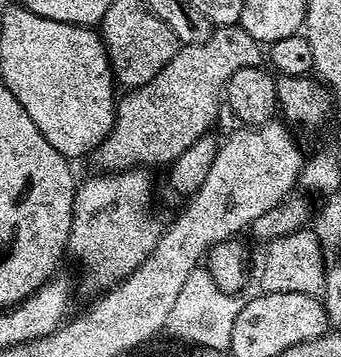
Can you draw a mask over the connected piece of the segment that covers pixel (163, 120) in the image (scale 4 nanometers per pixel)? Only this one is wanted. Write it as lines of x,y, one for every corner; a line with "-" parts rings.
239,24
218,26
215,32
209,35
209,39
205,39
205,43
180,44
173,59
169,59
169,63
165,63
165,67
161,67
161,71
157,71
157,75
149,79
149,83
126,90
118,98
115,106
115,125
111,134
95,148
94,168
99,171
122,171
136,167
152,167
151,165
170,166
184,151
193,147
197,139
212,132
211,124
219,113
219,105
221,109
221,102
224,100
223,89
229,83
229,75
233,75
233,71
241,71
241,67
263,65
264,61
265,53
259,42

